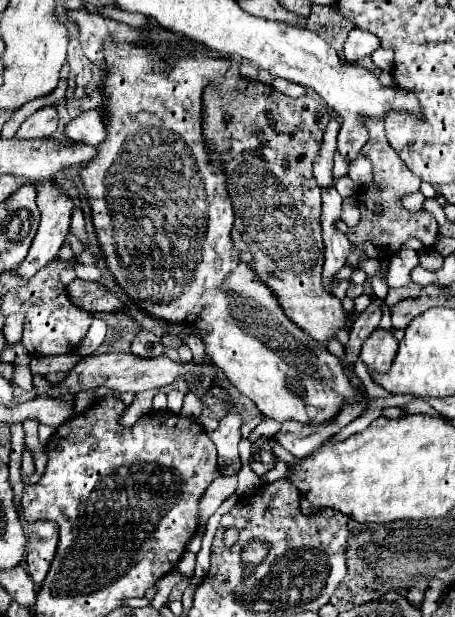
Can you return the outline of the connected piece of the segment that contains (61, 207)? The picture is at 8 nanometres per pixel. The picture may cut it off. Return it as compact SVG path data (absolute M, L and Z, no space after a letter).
M39 180L35 182L35 190L37 190L37 206L41 212L41 222L39 222L39 230L37 236L29 248L27 258L23 260L23 264L17 268L17 274L21 278L31 278L39 268L43 268L49 260L53 260L59 252L59 248L63 246L67 234L69 234L69 222L71 222L71 212L73 212L73 198L53 180Z

